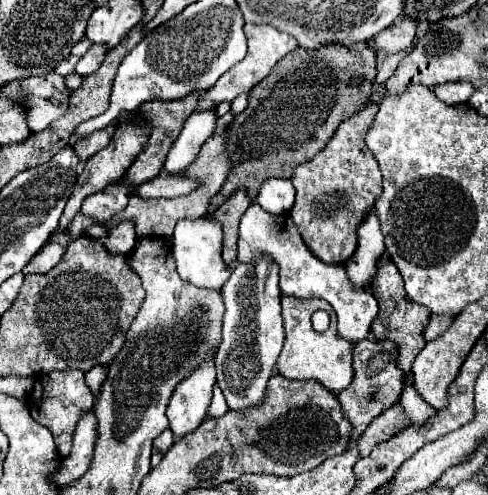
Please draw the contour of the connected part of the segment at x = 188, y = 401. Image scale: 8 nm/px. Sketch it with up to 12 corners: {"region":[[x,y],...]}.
{"region":[[214,354],[172,392],[166,416],[176,438],[194,432],[216,384]]}

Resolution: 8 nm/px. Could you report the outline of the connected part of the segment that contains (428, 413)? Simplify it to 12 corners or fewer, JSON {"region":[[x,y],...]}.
{"region":[[410,384],[398,404],[408,426],[424,426],[438,414]]}

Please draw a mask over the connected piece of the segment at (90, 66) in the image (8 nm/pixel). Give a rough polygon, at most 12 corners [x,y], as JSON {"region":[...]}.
{"region":[[94,46],[80,58],[76,72],[94,74],[102,66],[108,46]]}

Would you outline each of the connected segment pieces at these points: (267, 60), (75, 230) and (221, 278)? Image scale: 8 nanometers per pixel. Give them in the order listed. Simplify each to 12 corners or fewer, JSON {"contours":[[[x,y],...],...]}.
{"contours":[[[246,24],[248,52],[202,96],[196,110],[234,100],[298,48],[268,24]],[[78,212],[70,224],[68,236],[80,238],[90,226],[98,224]],[[180,220],[172,254],[180,278],[222,290],[232,268],[220,256],[222,226]]]}

